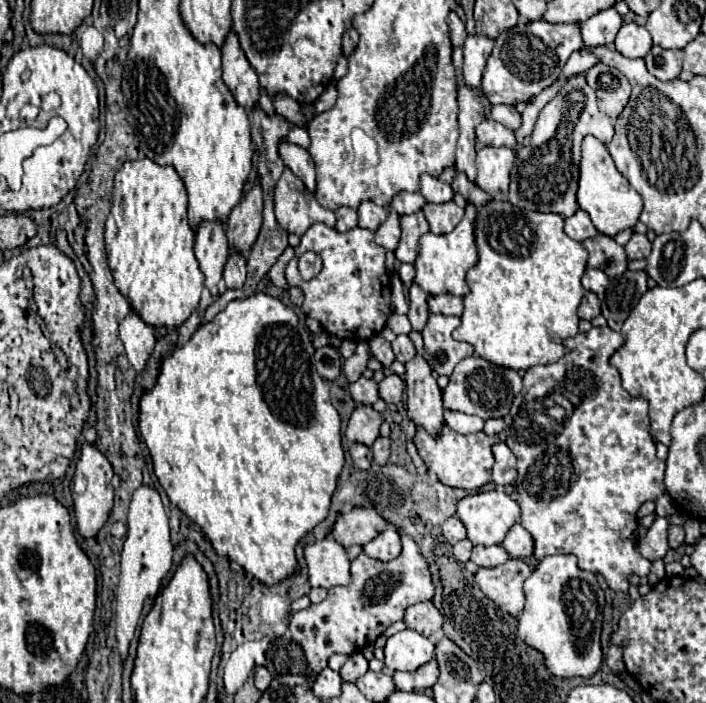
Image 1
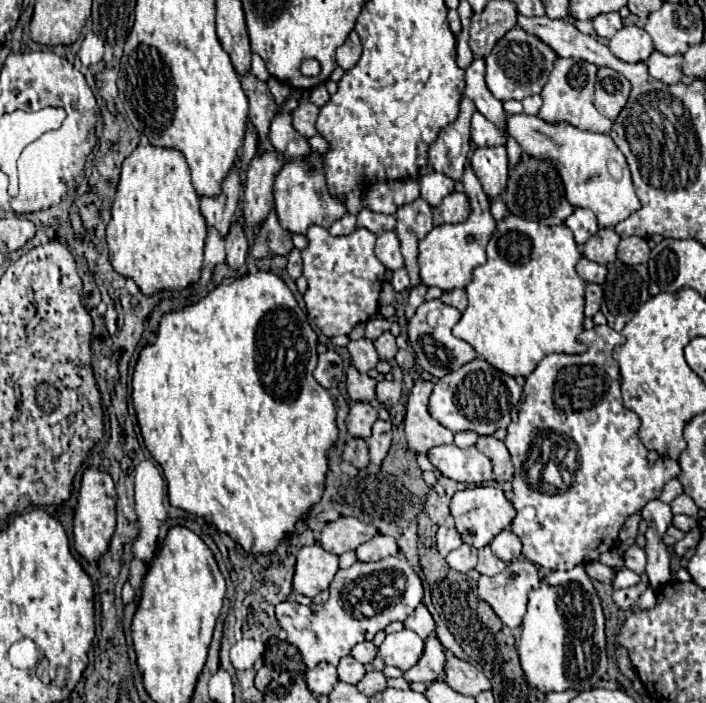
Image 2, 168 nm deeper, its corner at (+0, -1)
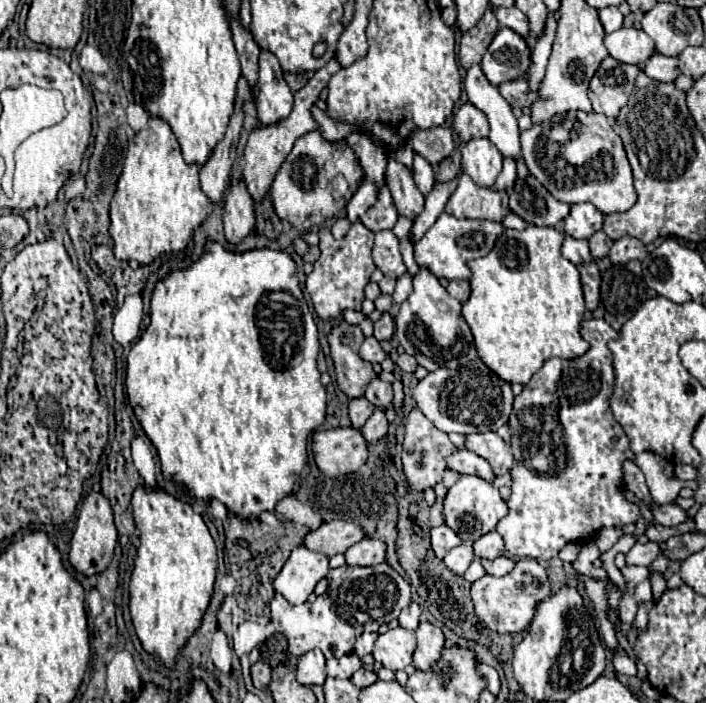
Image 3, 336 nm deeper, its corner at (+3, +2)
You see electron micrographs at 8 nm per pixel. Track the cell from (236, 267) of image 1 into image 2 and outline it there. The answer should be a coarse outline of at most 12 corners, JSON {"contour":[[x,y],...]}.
{"contour":[[240,223],[226,237],[226,263],[238,271],[248,255]]}

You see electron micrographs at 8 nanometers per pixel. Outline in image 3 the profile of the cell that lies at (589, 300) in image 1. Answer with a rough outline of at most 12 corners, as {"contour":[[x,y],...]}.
{"contour":[[595,260],[577,264],[587,310],[599,304],[599,270]]}

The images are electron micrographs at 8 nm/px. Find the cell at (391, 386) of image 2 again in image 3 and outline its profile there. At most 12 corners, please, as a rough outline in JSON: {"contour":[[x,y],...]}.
{"contour":[[381,378],[369,382],[365,398],[377,408],[393,402],[393,388]]}

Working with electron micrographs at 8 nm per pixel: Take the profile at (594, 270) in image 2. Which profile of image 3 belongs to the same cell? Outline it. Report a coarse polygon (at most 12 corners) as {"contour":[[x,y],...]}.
{"contour":[[565,234],[561,254],[573,262],[591,262],[587,240]]}

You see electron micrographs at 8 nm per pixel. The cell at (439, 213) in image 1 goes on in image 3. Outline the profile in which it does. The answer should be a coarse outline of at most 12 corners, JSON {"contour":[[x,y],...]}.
{"contour":[[461,174],[445,212],[501,222],[507,192],[481,188]]}

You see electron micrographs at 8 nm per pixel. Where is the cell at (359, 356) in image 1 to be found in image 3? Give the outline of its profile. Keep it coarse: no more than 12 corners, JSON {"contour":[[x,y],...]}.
{"contour":[[375,336],[363,340],[361,358],[375,364],[389,354]]}

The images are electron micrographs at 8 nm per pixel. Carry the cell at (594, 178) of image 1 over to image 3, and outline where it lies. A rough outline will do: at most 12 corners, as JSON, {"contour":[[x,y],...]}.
{"contour":[[603,114],[521,132],[529,174],[561,202],[603,214],[637,202],[619,134]]}

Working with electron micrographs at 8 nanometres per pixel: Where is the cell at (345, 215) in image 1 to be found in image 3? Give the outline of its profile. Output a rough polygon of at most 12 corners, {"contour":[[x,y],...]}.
{"contour":[[339,216],[331,224],[333,236],[339,240],[349,232],[347,218]]}

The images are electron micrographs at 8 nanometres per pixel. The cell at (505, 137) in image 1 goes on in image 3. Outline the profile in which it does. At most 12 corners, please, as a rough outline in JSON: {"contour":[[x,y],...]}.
{"contour":[[465,102],[453,114],[461,142],[489,134],[481,110]]}

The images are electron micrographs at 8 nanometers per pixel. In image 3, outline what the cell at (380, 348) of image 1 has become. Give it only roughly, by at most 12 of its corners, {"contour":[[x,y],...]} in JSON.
{"contour":[[383,312],[375,322],[375,338],[381,342],[393,336],[393,318]]}

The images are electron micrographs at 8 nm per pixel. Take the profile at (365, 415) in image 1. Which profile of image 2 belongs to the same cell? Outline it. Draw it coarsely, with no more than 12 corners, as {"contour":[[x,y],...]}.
{"contour":[[354,403],[346,417],[352,437],[370,439],[378,411]]}

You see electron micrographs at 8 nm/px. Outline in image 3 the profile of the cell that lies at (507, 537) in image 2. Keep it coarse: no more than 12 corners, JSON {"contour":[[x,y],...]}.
{"contour":[[495,530],[473,542],[479,560],[503,556],[505,542]]}

